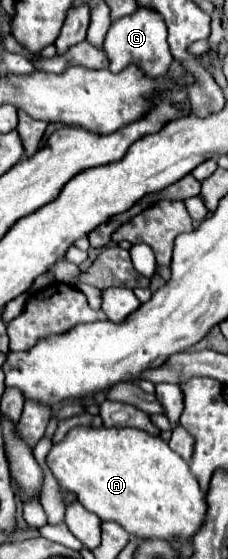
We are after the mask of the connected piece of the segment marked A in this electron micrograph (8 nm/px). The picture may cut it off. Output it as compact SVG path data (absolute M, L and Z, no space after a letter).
M73 428L59 444L47 454L47 464L57 482L75 492L77 500L95 512L101 520L113 520L121 524L131 538L163 538L163 540L187 540L203 528L207 520L205 492L201 490L191 468L177 452L169 448L159 436L151 436L139 428Z

